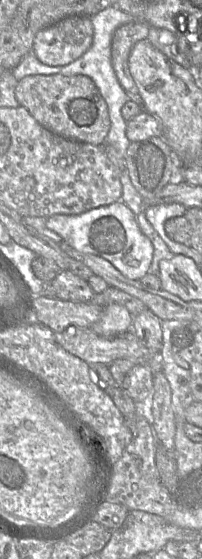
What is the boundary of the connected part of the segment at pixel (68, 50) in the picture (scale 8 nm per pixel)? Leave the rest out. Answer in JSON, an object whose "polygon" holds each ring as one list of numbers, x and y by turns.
{"polygon":[[72,16,39,31,32,52,49,66,64,66,80,58,92,45,91,17]]}

